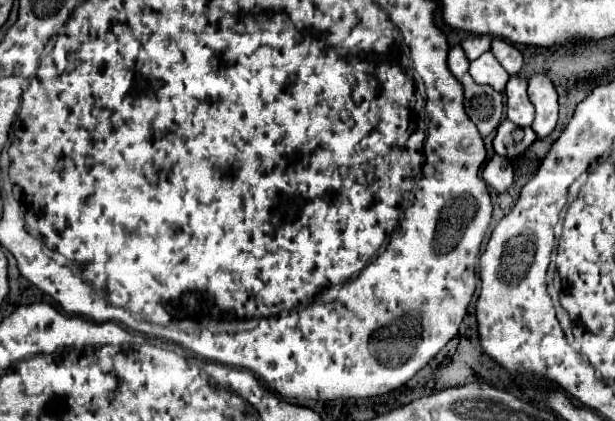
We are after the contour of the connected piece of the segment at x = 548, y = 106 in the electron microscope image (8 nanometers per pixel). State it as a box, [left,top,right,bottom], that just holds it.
[528,75,558,139]

